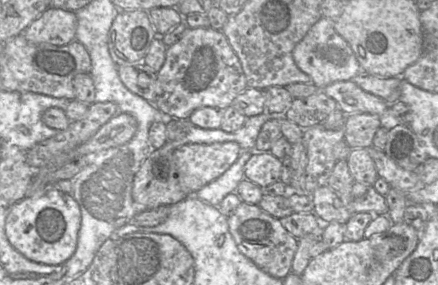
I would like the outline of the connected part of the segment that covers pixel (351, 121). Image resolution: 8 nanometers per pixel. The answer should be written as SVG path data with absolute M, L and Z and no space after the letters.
M353 113L346 115L344 122L344 140L351 149L372 146L373 138L381 126L379 115Z

